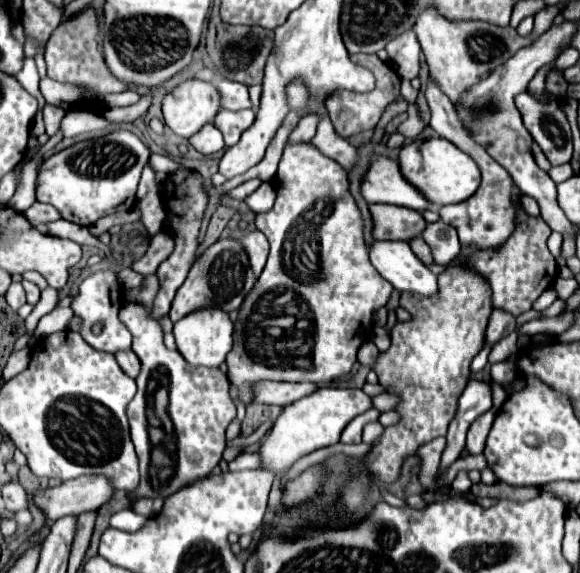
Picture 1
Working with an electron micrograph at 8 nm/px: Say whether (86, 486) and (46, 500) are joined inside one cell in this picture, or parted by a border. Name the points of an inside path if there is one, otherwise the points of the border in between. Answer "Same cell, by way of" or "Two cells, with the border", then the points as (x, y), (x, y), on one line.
Same cell, by way of (67, 498)

